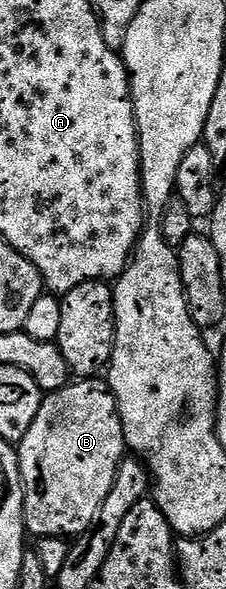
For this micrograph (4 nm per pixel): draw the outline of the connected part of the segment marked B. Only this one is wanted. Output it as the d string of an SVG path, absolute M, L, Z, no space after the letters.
M80 378L40 401L38 418L18 442L24 483L24 526L32 538L75 538L100 512L118 466L126 458L124 431L112 388L104 378Z

